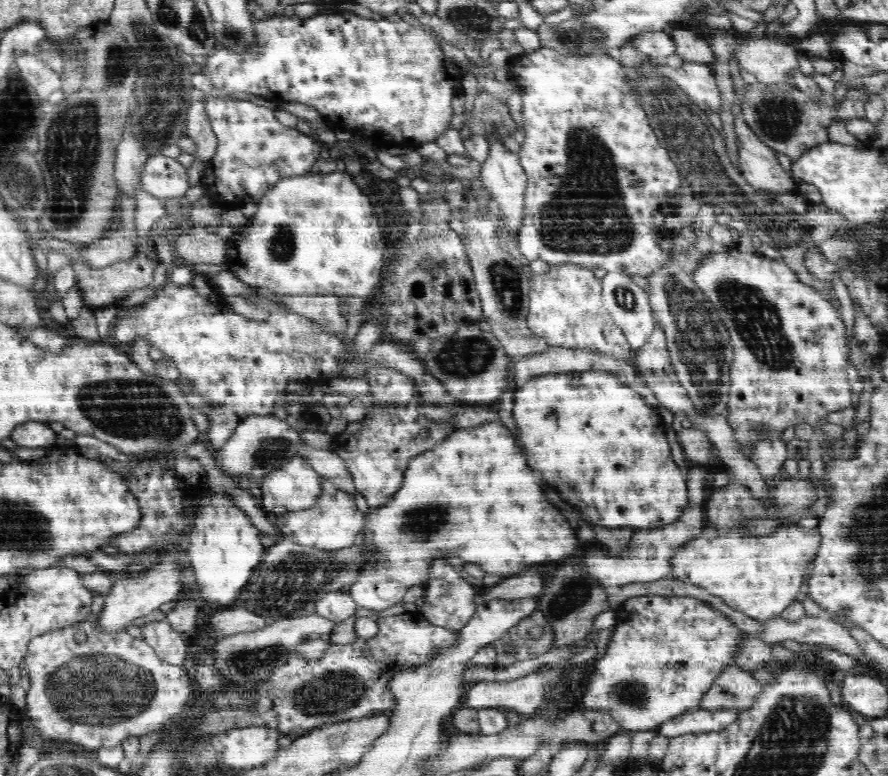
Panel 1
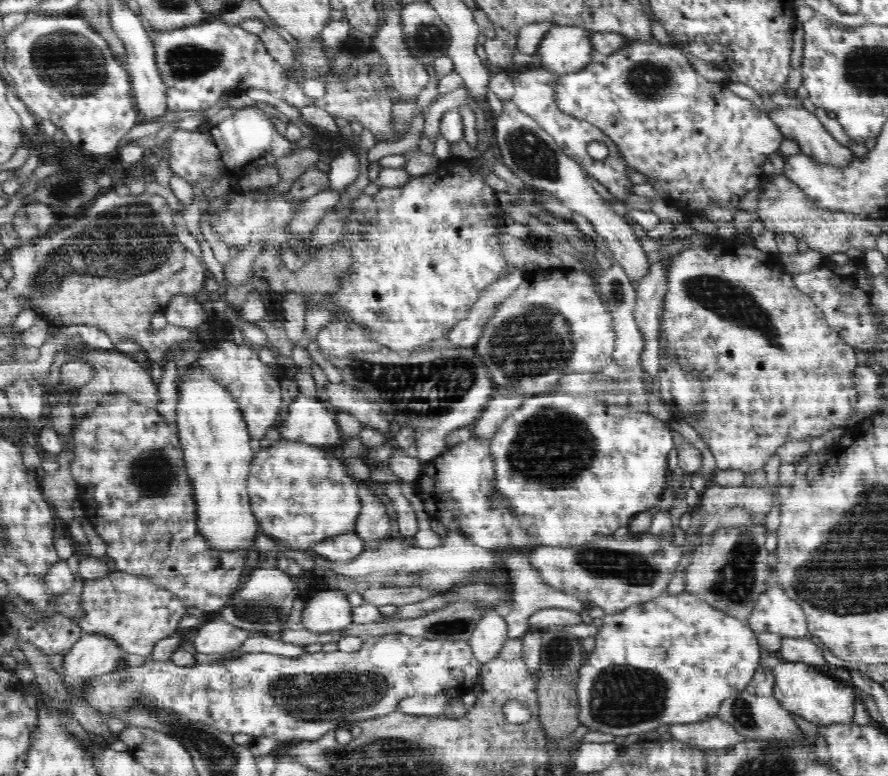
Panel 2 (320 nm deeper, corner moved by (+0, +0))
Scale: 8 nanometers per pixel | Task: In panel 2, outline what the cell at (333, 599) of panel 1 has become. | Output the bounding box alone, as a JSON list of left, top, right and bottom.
[297,576,353,634]

